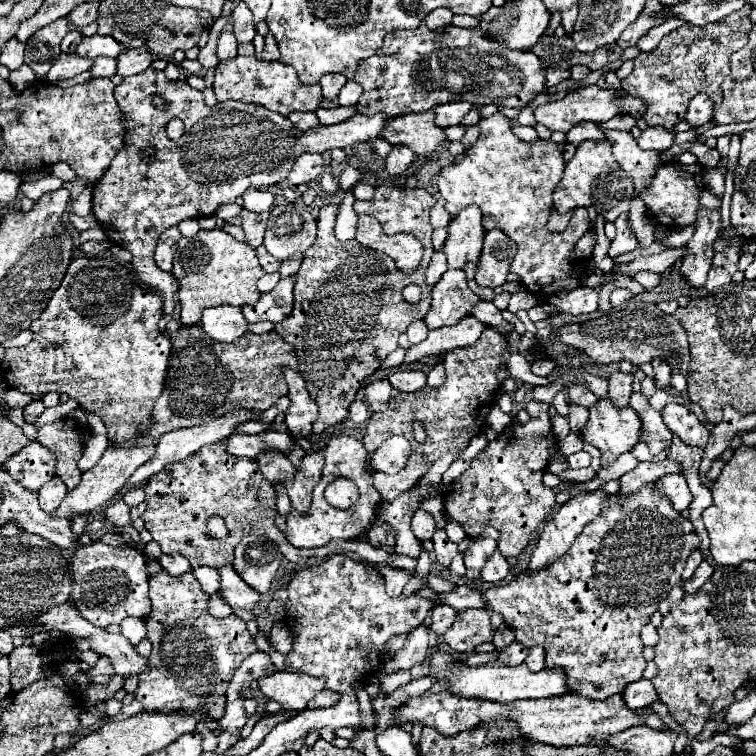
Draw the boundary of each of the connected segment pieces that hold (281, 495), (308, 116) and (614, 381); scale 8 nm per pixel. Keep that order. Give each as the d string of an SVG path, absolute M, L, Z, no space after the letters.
M276 482L274 486L276 486L276 490L278 490L276 510L278 510L278 514L282 514L282 516L288 516L288 512L292 510L292 506L290 506L290 500L288 500L288 494L286 494L286 490L284 490L284 486L282 486L280 482Z
M292 112L292 116L288 116L288 118L300 130L310 130L318 124L318 118L316 118L314 112Z
M620 370L612 372L608 378L608 400L616 404L616 408L626 408L632 396L632 374L624 374Z

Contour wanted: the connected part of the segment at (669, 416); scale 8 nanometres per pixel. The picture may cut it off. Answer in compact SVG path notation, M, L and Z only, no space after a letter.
M670 402L662 408L664 424L684 442L690 446L705 446L710 432L698 422L698 418L684 408L682 404Z

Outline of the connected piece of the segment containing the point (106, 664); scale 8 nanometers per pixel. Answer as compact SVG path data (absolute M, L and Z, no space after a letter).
M100 656L98 662L96 662L96 666L90 668L90 670L85 673L88 678L96 676L96 674L108 674L108 676L112 674L112 664L110 664L108 656Z

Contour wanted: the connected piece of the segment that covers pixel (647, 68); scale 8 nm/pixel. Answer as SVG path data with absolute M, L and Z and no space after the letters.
M752 8L732 12L724 20L706 24L704 28L684 24L660 40L652 52L640 52L634 60L634 70L622 80L622 90L646 100L644 120L650 126L674 130L684 120L688 102L704 92L714 102L722 100L722 82L730 74L730 56L746 44L752 22L748 20Z

